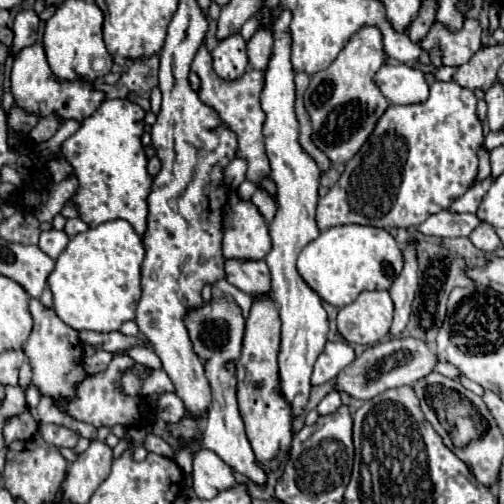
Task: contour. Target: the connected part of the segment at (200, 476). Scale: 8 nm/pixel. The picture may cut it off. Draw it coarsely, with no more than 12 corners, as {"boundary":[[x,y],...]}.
{"boundary":[[198,448],[192,480],[198,498],[238,486],[230,466]]}

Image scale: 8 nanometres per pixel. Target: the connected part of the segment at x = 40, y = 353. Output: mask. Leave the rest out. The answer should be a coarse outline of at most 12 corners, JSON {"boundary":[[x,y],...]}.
{"boundary":[[30,298],[24,346],[42,396],[72,398],[86,378],[80,332]]}

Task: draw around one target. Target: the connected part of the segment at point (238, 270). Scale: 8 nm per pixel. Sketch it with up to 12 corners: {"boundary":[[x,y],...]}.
{"boundary":[[226,260],[226,280],[252,298],[272,290],[258,262]]}

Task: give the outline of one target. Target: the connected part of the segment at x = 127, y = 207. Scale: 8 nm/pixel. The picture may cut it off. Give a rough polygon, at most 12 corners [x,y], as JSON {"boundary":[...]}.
{"boundary":[[106,100],[62,144],[88,226],[146,232],[144,110]]}

